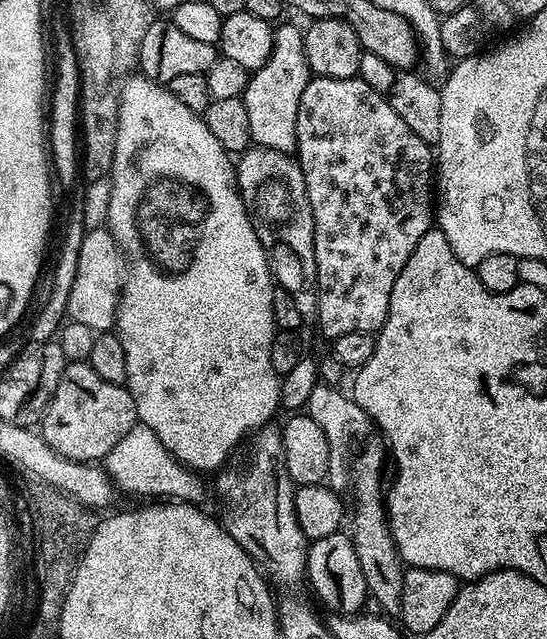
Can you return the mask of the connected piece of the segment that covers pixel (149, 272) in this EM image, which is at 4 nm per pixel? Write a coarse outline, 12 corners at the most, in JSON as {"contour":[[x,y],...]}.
{"contour":[[122,86],[106,226],[138,422],[217,472],[279,413],[235,163]]}

